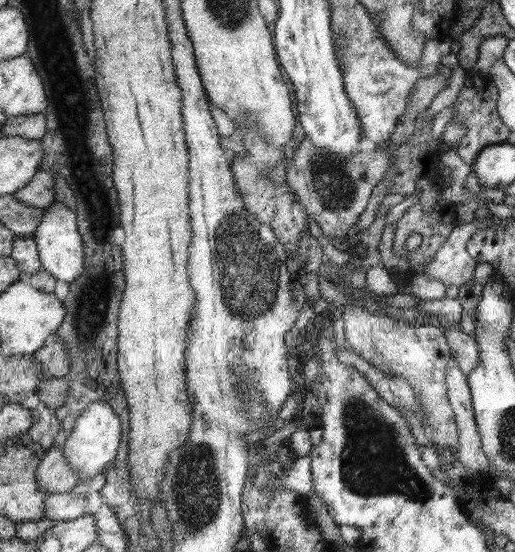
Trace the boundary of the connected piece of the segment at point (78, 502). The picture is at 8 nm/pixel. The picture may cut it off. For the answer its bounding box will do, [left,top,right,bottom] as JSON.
[43,492,87,521]

